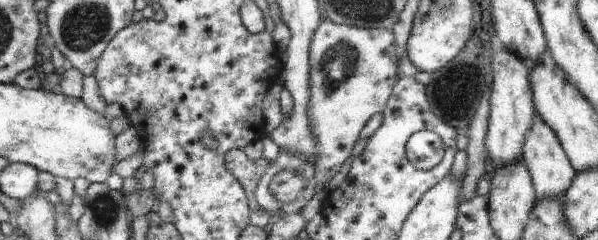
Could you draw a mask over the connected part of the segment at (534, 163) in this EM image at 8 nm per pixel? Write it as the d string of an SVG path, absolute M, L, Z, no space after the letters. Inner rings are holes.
M534 112L532 128L530 128L528 134L526 134L526 142L524 142L524 148L522 150L522 160L524 164L526 164L530 176L532 176L532 184L534 184L536 190L537 200L540 200L540 198L561 197L565 194L566 190L570 188L570 184L572 184L572 180L574 180L574 176L576 176L576 170L574 170L574 167L570 164L560 144L560 140L558 140L558 136L556 136L554 130L540 118L538 112Z

